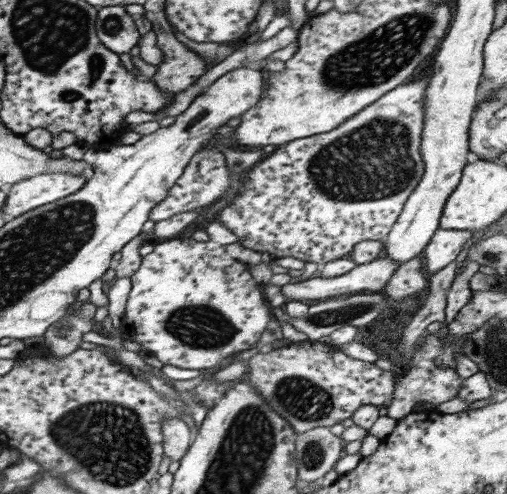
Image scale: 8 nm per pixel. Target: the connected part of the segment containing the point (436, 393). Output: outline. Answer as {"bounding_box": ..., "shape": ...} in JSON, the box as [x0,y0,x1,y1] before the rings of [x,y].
{"bounding_box":[385,363,463,420],"shape":[[[431,363],[429,365],[417,365],[409,368],[409,371],[395,383],[391,400],[386,405],[385,415],[391,419],[399,420],[405,415],[411,413],[412,408],[420,402],[429,402],[433,405],[449,403],[459,392],[463,379],[457,375],[455,369],[437,369]]]}

